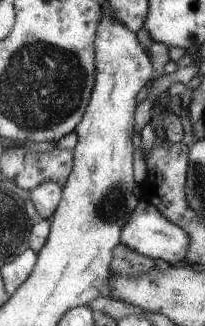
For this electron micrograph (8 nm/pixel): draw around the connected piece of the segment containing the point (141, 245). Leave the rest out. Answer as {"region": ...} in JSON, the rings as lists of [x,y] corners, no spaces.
{"region":[[[146,194],[140,198],[129,222],[122,227],[119,242],[142,256],[151,257],[153,260],[160,258],[171,265],[184,260],[188,252],[189,236],[180,226],[162,216],[162,213],[159,213],[155,205],[148,200]]]}

